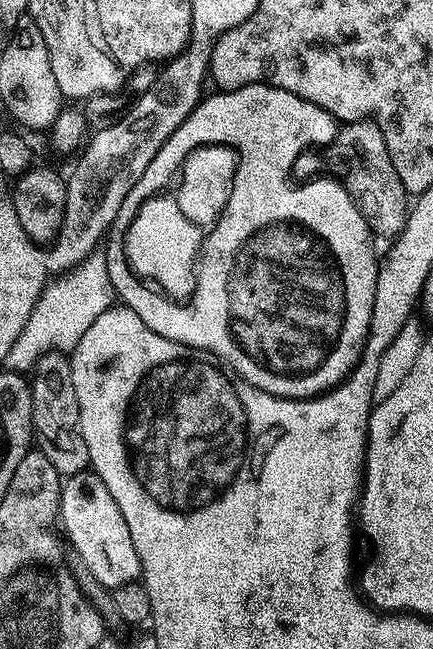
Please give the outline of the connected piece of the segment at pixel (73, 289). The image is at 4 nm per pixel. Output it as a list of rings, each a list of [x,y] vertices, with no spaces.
[[[93,254],[77,268],[58,276],[49,283],[40,295],[38,302],[22,334],[18,334],[18,342],[10,346],[10,354],[6,354],[3,363],[13,372],[31,373],[38,358],[52,351],[71,352],[82,342],[82,334],[90,330],[94,318],[107,308],[113,307],[114,293],[110,282],[108,257],[104,254]]]

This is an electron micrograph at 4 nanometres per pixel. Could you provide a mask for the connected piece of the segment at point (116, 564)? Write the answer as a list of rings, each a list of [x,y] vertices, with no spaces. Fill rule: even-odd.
[[[85,470],[63,481],[60,490],[59,523],[74,556],[76,551],[76,556],[84,563],[85,570],[102,587],[113,590],[123,584],[137,583],[141,579],[140,559],[138,550],[134,550],[134,538],[130,538],[130,526],[126,526],[126,518],[122,518],[118,502],[110,498],[106,482],[102,482],[96,472]]]

